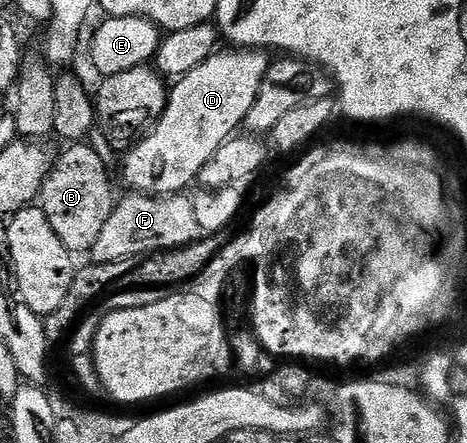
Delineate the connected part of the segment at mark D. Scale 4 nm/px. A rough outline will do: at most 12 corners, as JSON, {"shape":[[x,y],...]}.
{"shape":[[218,50],[124,153],[126,189],[176,196],[244,125],[271,63]]}

